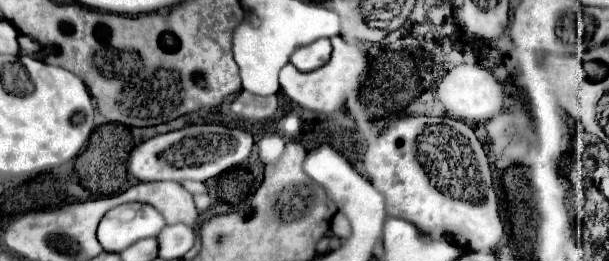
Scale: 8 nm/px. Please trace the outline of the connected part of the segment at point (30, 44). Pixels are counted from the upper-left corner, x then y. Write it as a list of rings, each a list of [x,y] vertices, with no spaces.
[[[20,34],[20,36],[18,36],[18,42],[20,42],[20,50],[26,52],[26,54],[34,54],[34,52],[40,50],[40,44],[38,44],[34,38],[30,38],[30,36]]]

